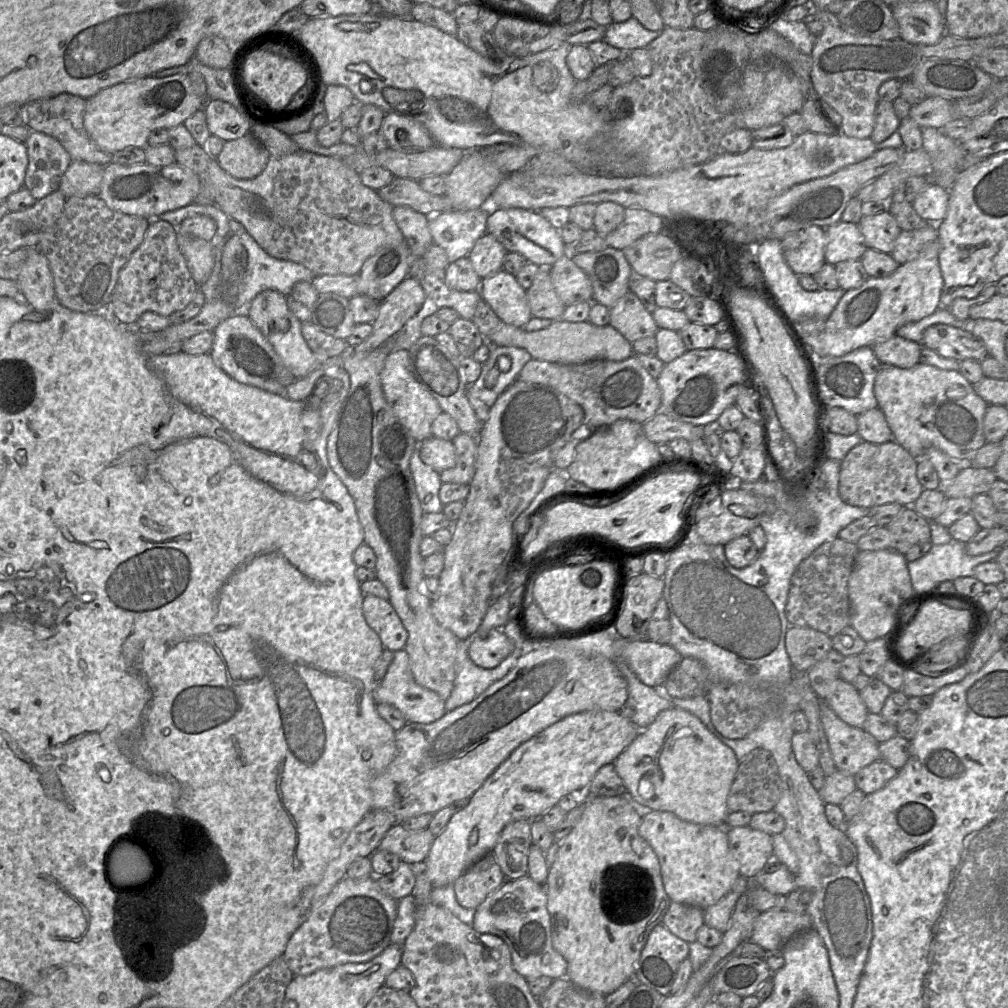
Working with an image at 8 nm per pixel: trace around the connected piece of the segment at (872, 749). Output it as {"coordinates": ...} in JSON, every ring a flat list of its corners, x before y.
{"coordinates":[[820,703,820,718,828,739,831,755,836,769,855,776,861,769,880,760,879,744,875,738,863,728,856,728,841,720,825,703]]}

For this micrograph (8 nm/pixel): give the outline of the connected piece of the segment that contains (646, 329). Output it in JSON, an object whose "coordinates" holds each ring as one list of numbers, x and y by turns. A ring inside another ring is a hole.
{"coordinates":[[628,291,610,307,610,323,629,342,655,336,659,330,652,314,648,312,640,299]]}

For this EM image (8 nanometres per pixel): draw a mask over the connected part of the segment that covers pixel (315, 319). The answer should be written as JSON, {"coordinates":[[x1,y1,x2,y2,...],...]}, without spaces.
{"coordinates":[[319,293,310,308,310,320,317,329,345,340,355,325,349,309,349,299,336,293]]}

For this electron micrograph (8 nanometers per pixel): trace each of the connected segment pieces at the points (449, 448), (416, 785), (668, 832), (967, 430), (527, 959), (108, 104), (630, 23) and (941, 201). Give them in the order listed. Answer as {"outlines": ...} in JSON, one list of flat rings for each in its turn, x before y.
{"outlines":[[[431,436,421,441,417,450,422,462,438,473,456,463,454,445,450,440]],[[541,648,521,653,516,665,502,679,490,685,482,694,470,703,464,704,446,713,437,721,430,724,408,723,395,733,397,754,387,769,377,776,372,784,373,792,372,809,385,810,391,813,396,823,401,823,408,818,422,814,435,814,439,810,469,799,486,781,486,779,510,756,510,754,522,743,528,741,547,727,563,718,585,711,604,710,623,712,628,698,628,684,620,674,616,664,606,657,584,657,583,655,567,650]],[[652,810,642,817,639,834,658,857,663,885,672,902,705,910,718,903,740,877,729,850,726,826,696,824,668,811]],[[920,362,909,369,901,369,895,366,881,364,881,369,876,376,874,383,874,395,878,403,878,408,880,408,884,413,887,424,889,425,889,428,892,432,892,439,902,446,915,459,920,460,924,458,927,454,927,451,930,449,938,449,960,464,969,464,976,455,977,451,986,444,983,424,984,415,986,413,988,404,977,395,973,389,973,385,969,383,959,371,942,370,934,366,922,364]],[[528,875,505,879,500,887,490,893,475,909,472,928,478,933,501,937,510,950,514,970,527,981,540,976,552,979,566,977,567,961,552,945,545,884,537,884]],[[176,73,163,78,143,77,115,84,87,99,84,127,91,140,102,151,114,154,127,147,144,148,152,131,183,125,187,118,203,108,204,100,197,94,186,73]],[[631,17,625,22,611,23,606,28,602,41,624,53,629,53,637,48,647,48,661,34,662,31,650,31,636,18]],[[930,183,917,195,912,205,922,219,938,224,946,216,949,198,949,190,936,183]]]}

